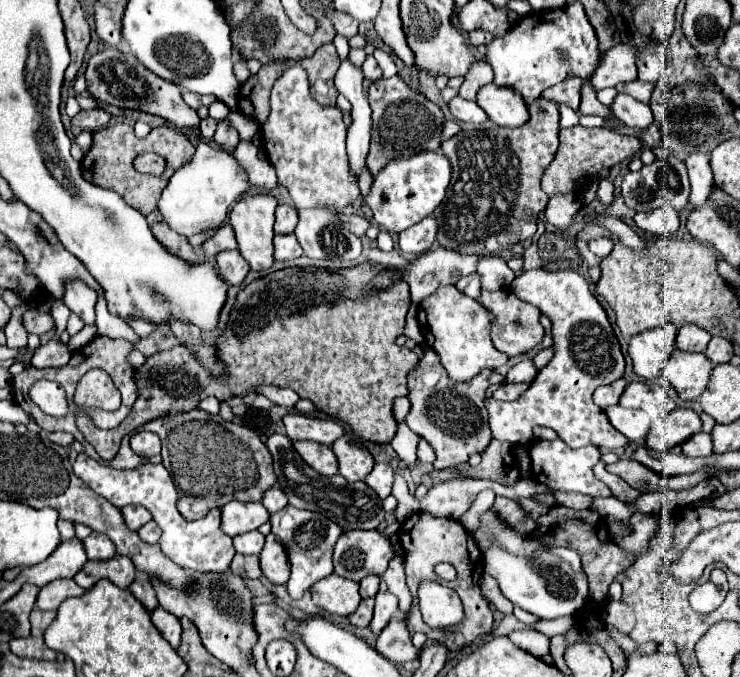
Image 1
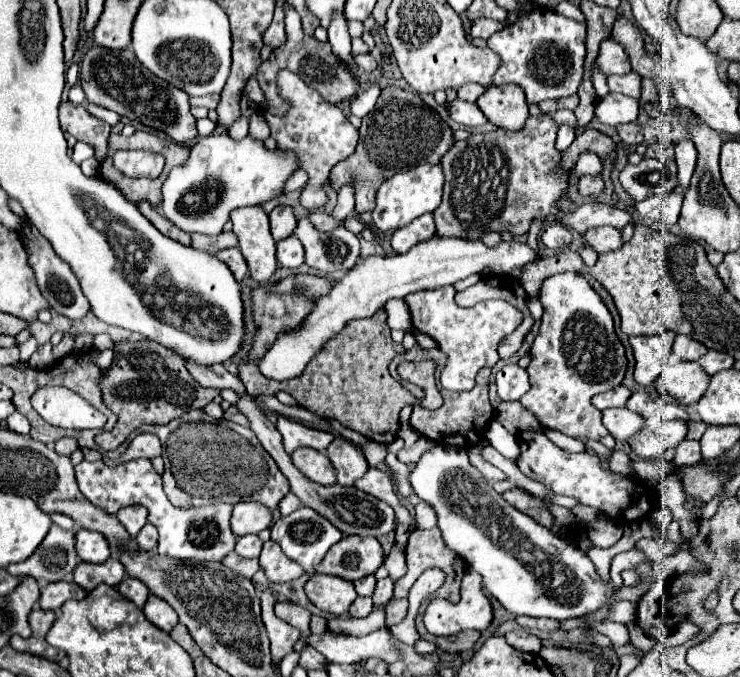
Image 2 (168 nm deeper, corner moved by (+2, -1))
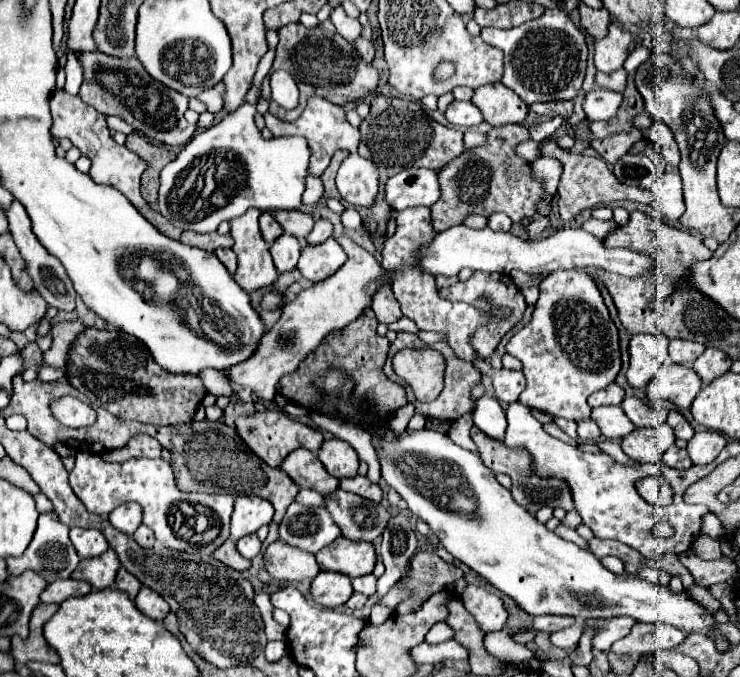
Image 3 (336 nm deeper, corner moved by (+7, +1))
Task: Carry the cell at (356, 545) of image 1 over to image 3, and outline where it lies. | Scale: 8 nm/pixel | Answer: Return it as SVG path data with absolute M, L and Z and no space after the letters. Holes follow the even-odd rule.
M337 537L315 557L321 569L337 571L355 579L373 573L377 555L373 543L369 541L351 541L347 537Z

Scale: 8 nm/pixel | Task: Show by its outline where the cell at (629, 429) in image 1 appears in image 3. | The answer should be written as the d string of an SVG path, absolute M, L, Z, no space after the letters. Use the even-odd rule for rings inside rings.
M619 405L595 407L591 413L591 419L599 425L605 439L623 439L635 429L635 425L629 421L629 417Z

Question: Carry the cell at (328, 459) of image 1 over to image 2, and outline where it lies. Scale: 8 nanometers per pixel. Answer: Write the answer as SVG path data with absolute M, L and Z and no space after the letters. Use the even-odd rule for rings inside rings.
M302 447L296 449L292 453L292 463L306 475L310 477L314 483L320 483L324 487L328 485L336 485L336 475L334 475L334 467L330 463L330 459L314 449Z

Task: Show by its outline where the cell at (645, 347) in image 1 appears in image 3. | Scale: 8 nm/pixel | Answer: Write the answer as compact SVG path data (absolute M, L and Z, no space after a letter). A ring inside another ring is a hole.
M633 335L629 341L631 365L627 371L627 381L643 389L653 379L655 371L667 359L667 343L665 335Z

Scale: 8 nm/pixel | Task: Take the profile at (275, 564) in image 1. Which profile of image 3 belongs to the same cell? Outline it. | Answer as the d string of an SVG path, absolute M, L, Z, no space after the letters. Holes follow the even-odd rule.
M283 541L271 543L263 553L263 561L267 573L281 581L313 579L321 571L315 561L315 555L295 551L295 547L287 547L287 543Z

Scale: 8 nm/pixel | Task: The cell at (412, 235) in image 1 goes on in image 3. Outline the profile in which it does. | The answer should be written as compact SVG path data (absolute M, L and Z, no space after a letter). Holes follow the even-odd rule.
M409 207L407 211L397 213L397 231L393 237L385 239L383 245L383 261L381 265L387 271L397 273L395 283L393 283L393 293L395 299L401 305L401 311L405 317L409 317L411 321L415 321L415 325L423 331L437 331L443 333L449 347L455 351L455 355L463 361L473 363L475 359L479 359L477 351L471 345L471 337L473 333L483 327L489 321L507 321L511 317L511 309L509 307L499 307L499 305L491 305L489 311L481 311L469 303L453 303L453 301L445 301L439 297L439 289L435 285L435 277L433 275L423 275L423 271L419 269L417 261L415 261L415 251L421 245L427 245L433 239L435 231L431 227L431 215L427 207Z

